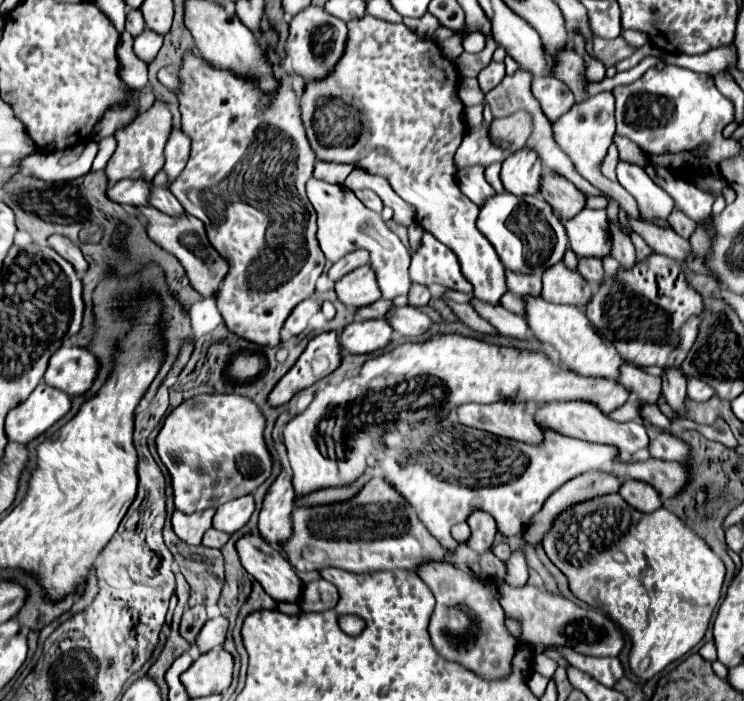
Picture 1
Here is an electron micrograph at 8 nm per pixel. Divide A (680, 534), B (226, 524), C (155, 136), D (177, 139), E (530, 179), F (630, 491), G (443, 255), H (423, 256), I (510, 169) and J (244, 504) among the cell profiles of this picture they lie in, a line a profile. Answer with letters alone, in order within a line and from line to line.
A
B J
C
D
E I
F
G H

